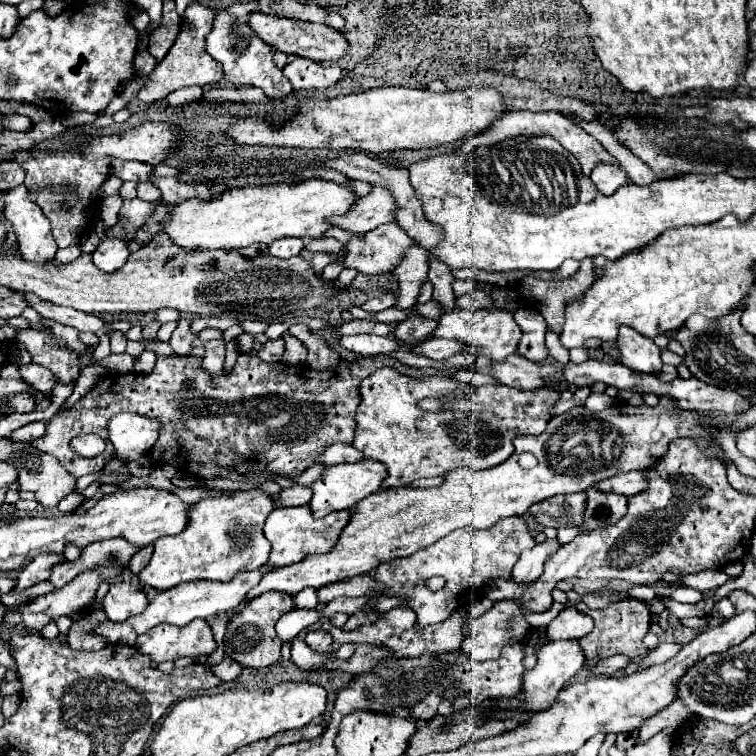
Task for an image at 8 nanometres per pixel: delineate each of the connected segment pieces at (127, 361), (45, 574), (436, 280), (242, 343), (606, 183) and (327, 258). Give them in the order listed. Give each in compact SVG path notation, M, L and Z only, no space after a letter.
M110 354L108 358L94 362L94 364L100 364L106 370L116 372L116 374L126 374L126 372L134 370L134 358L130 354Z
M64 554L62 556L36 556L28 566L24 566L20 570L20 576L18 576L18 584L16 584L16 590L24 590L24 588L30 588L38 582L44 582L50 578L50 572L56 564L60 562L66 562Z
M430 256L430 272L428 272L428 280L434 286L434 294L432 298L442 306L444 312L450 312L454 306L454 292L452 292L452 284L454 284L454 276L450 272L450 268L440 262L436 256Z
M246 332L234 338L234 344L236 344L238 352L242 352L242 354L252 352L252 350L254 350L254 342L256 342L256 338L254 338L252 334L246 334Z
M598 164L594 170L592 170L592 182L596 184L596 188L610 196L614 194L622 184L626 184L626 174L614 166L606 166L606 164Z
M310 254L310 256L308 256L308 262L310 262L310 266L314 268L314 272L322 272L322 268L324 268L328 262L332 262L332 260L334 260L332 254Z

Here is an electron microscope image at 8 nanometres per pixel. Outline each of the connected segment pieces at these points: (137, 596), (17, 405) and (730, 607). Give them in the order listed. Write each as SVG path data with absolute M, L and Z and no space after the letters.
M116 582L110 584L110 590L104 598L104 612L108 618L130 618L134 614L140 614L146 604L148 600L142 590L136 590L126 582Z
M14 396L14 400L10 400L10 406L14 408L14 412L32 412L34 408L34 400L30 396Z
M726 597L726 598L721 599L715 604L710 615L714 616L715 618L729 619L734 614L735 614L734 605Z

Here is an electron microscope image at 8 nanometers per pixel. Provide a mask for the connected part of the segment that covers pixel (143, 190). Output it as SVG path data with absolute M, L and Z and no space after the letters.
M150 181L141 182L137 185L137 197L143 201L153 202L162 198L162 192Z

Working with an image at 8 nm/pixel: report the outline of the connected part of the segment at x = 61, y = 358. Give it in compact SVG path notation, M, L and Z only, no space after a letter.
M18 330L16 340L24 342L28 352L32 354L32 360L44 368L48 368L56 382L67 384L80 376L84 366L79 364L78 354L70 352L62 342L55 343L52 332L44 330Z

